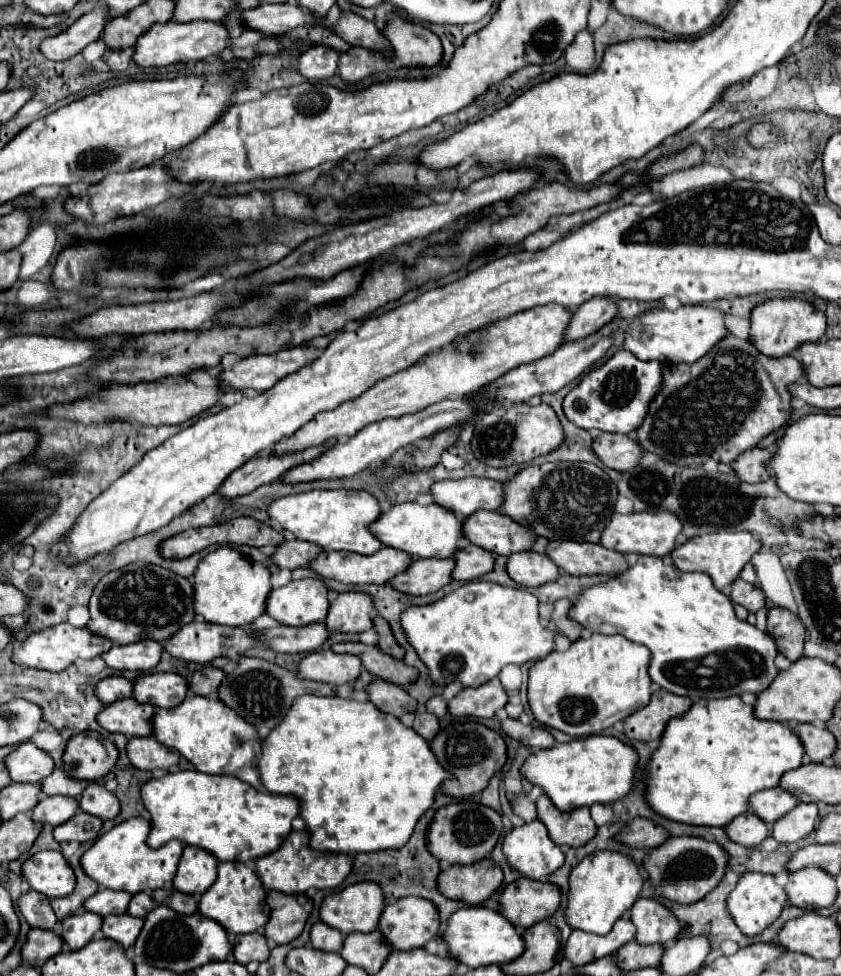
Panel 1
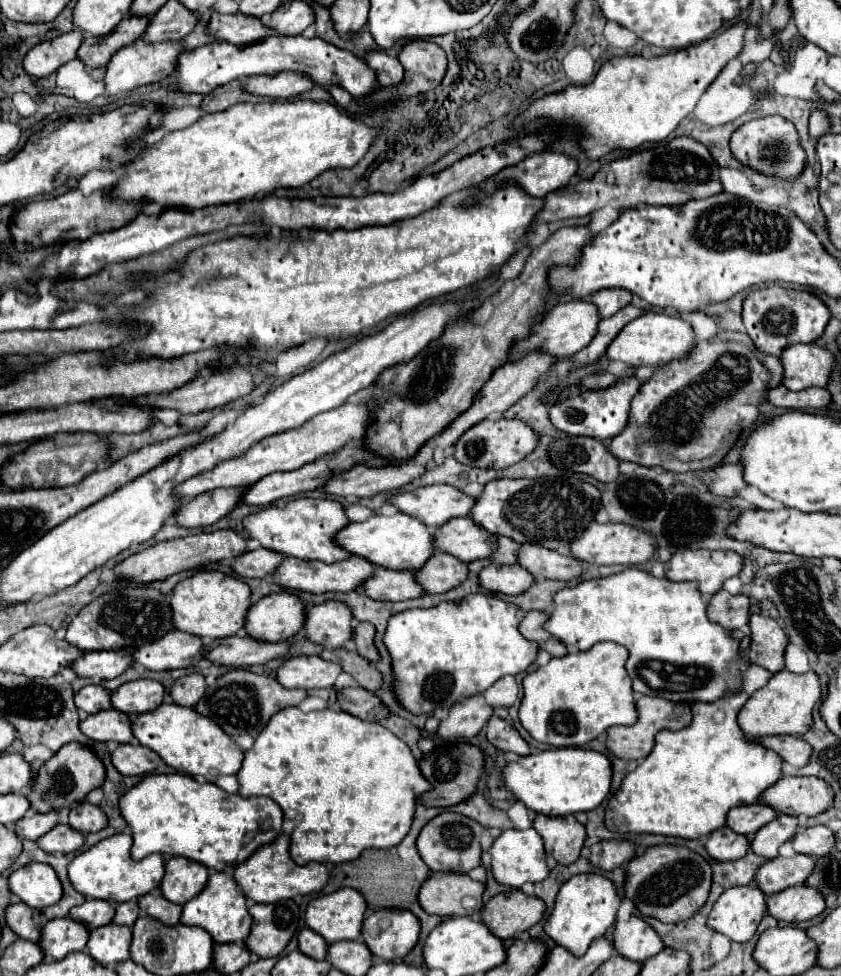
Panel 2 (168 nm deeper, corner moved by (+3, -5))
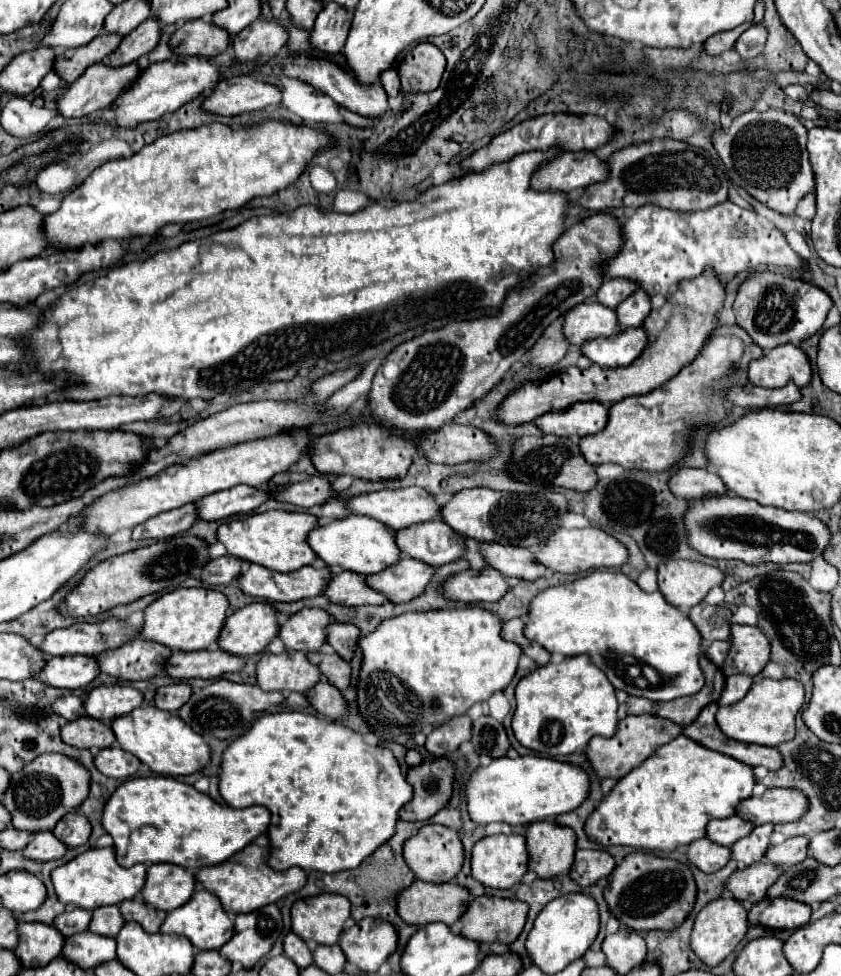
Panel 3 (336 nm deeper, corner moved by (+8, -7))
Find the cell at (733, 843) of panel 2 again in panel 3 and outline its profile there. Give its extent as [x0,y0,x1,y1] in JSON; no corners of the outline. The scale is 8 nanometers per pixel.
[687,838,731,874]

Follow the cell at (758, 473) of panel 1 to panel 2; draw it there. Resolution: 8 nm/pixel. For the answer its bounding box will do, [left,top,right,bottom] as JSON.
[710,462,748,496]

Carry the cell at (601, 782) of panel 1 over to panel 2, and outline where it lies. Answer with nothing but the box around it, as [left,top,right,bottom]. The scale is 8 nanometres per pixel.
[504,748,612,816]

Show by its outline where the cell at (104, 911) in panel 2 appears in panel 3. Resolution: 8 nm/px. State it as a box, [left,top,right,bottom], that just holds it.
[53,910,91,936]

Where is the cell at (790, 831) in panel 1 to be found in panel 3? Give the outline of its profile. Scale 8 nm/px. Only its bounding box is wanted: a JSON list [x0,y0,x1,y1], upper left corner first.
[731,824,775,864]

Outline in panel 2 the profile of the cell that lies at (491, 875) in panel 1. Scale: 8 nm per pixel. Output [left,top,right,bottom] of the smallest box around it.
[418,872,484,916]

